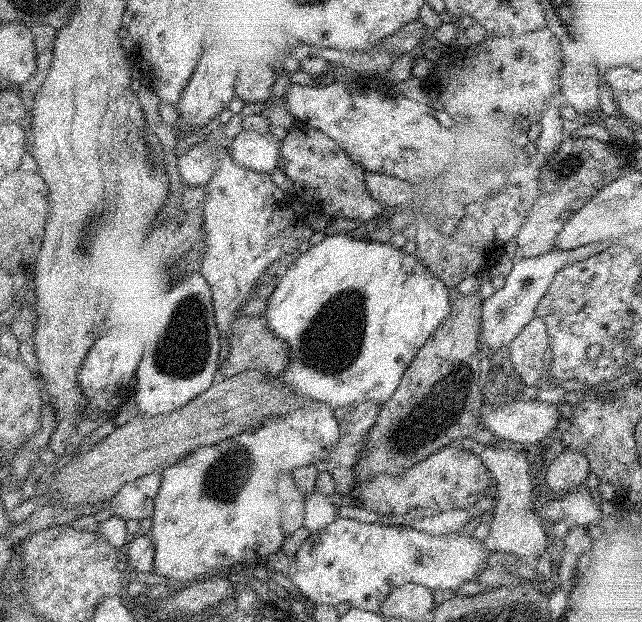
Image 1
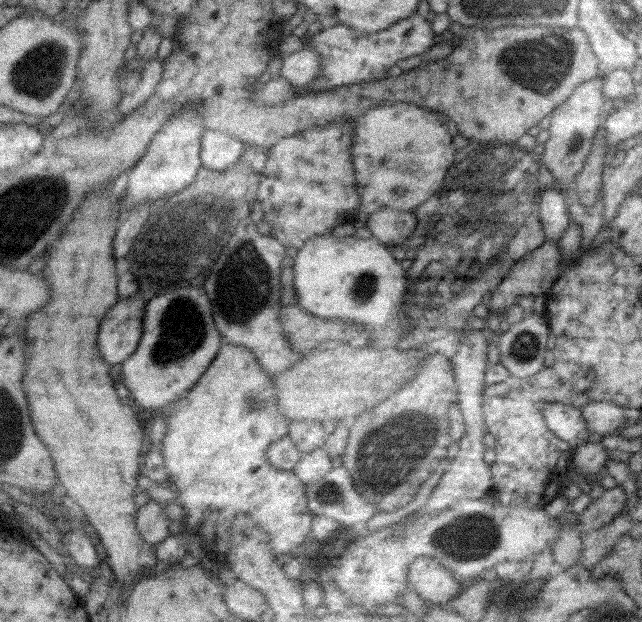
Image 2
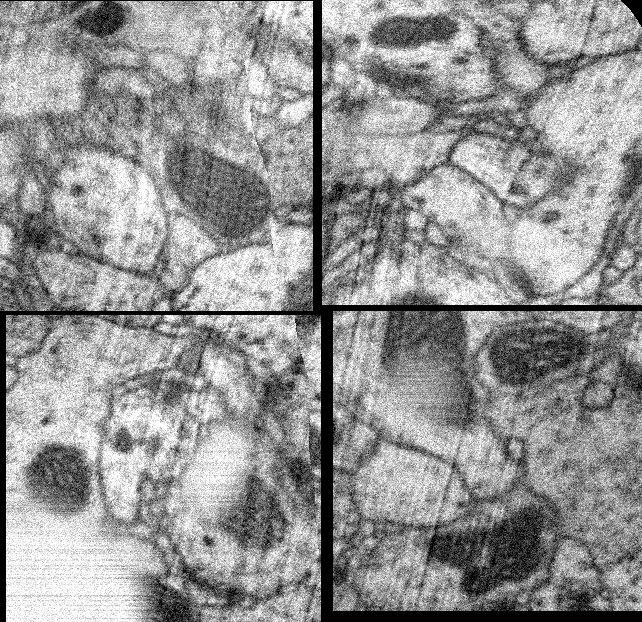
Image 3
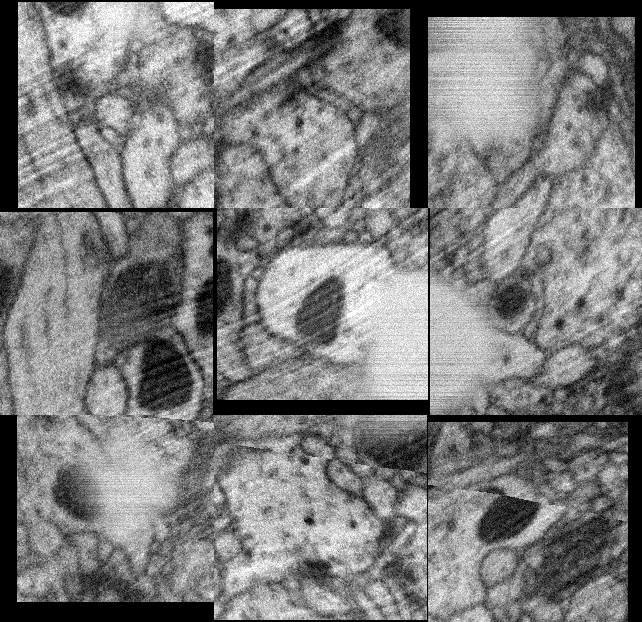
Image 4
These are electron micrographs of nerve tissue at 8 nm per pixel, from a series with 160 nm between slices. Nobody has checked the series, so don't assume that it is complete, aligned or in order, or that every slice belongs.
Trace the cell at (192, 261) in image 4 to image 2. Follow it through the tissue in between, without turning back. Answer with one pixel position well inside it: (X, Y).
(245, 291)

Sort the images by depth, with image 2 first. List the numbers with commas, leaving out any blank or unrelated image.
2, 4, 1, 3

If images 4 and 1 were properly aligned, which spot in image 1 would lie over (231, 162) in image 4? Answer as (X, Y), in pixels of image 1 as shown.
(315, 133)

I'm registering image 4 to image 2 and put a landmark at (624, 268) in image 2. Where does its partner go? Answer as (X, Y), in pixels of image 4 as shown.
(593, 198)

